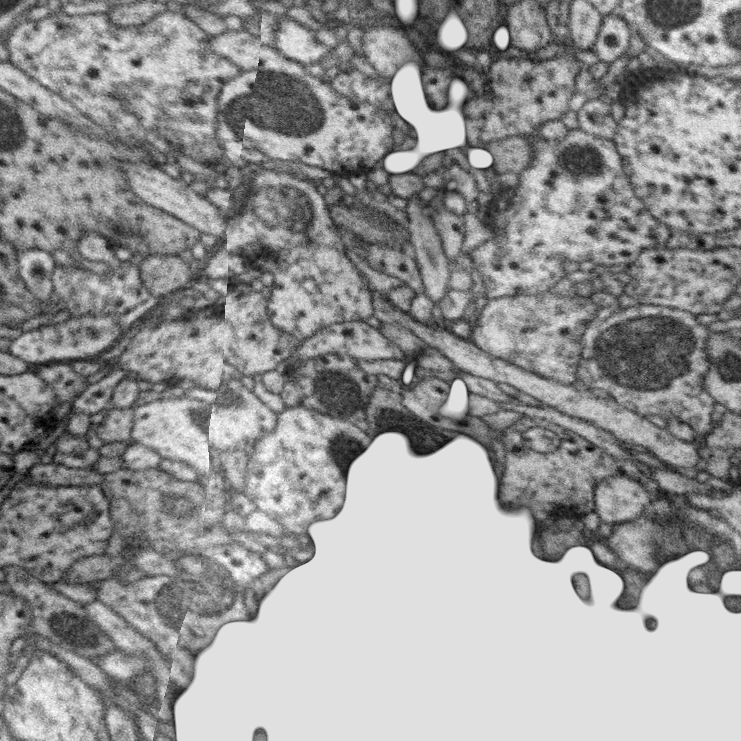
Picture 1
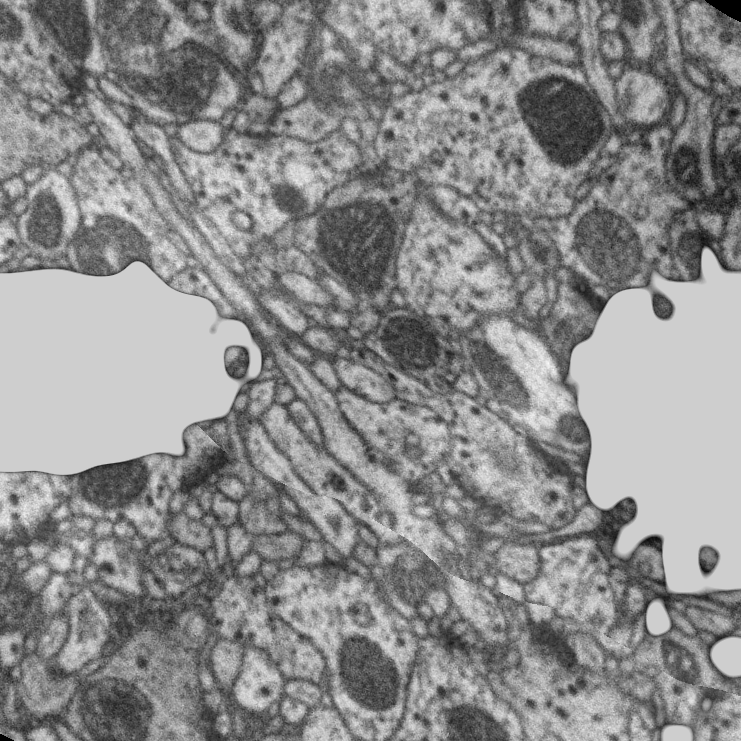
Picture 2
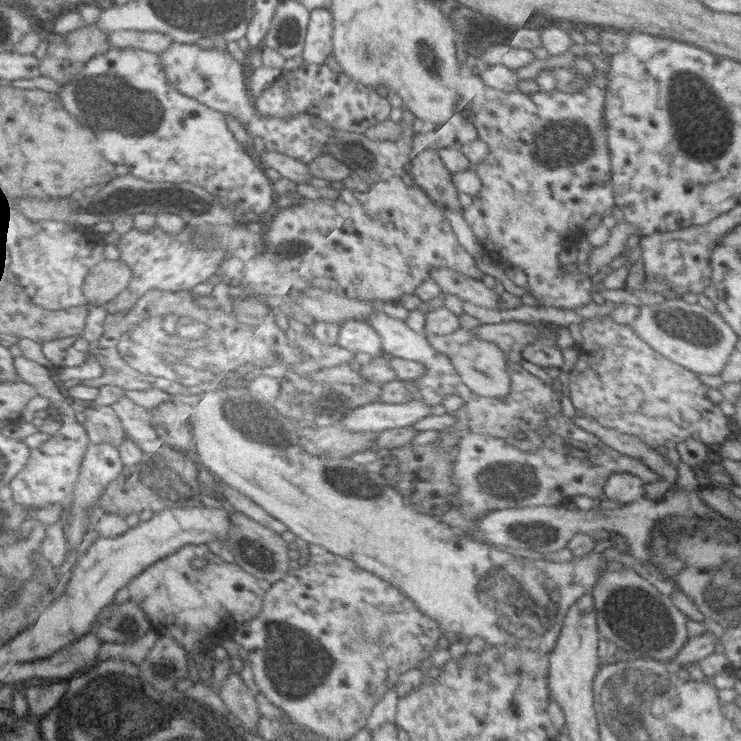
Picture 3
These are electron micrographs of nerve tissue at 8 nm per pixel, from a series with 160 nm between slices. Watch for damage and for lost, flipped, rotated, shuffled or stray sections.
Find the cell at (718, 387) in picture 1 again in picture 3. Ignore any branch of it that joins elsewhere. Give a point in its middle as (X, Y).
(687, 334)

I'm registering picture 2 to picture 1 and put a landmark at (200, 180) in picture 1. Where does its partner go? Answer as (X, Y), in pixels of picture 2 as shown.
(458, 641)

